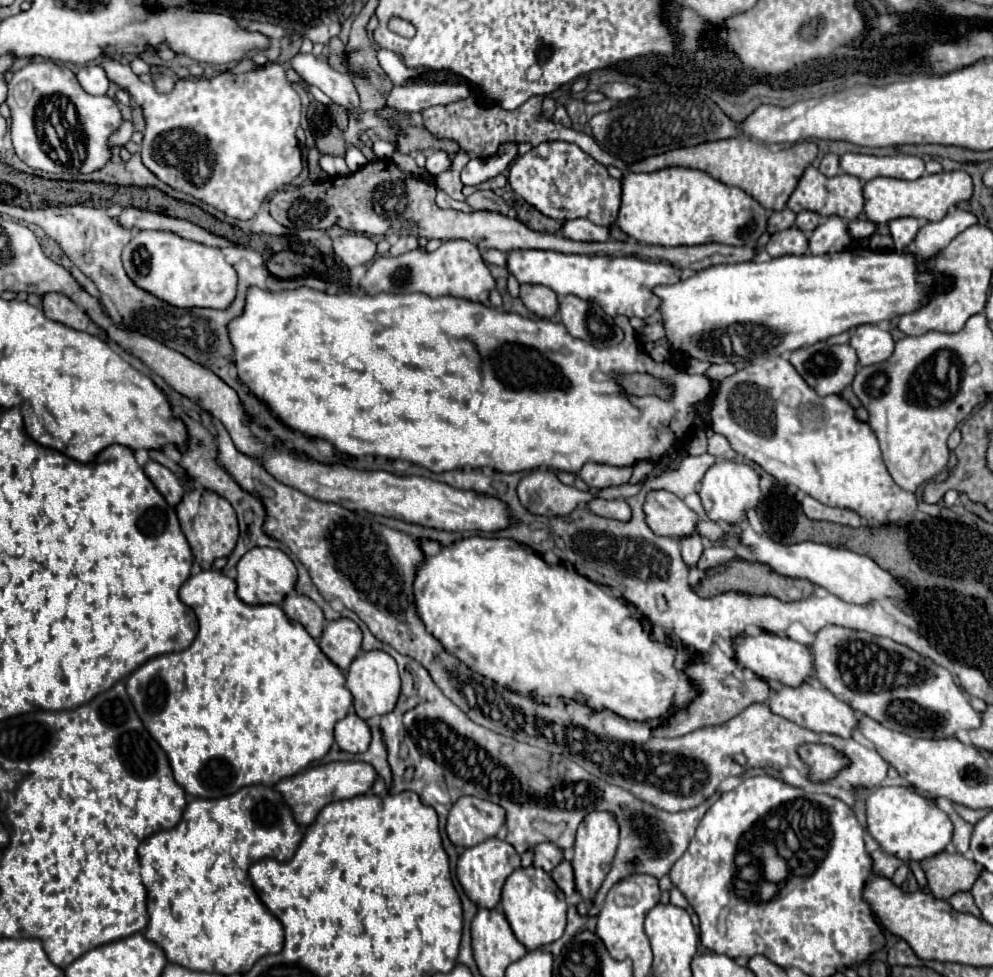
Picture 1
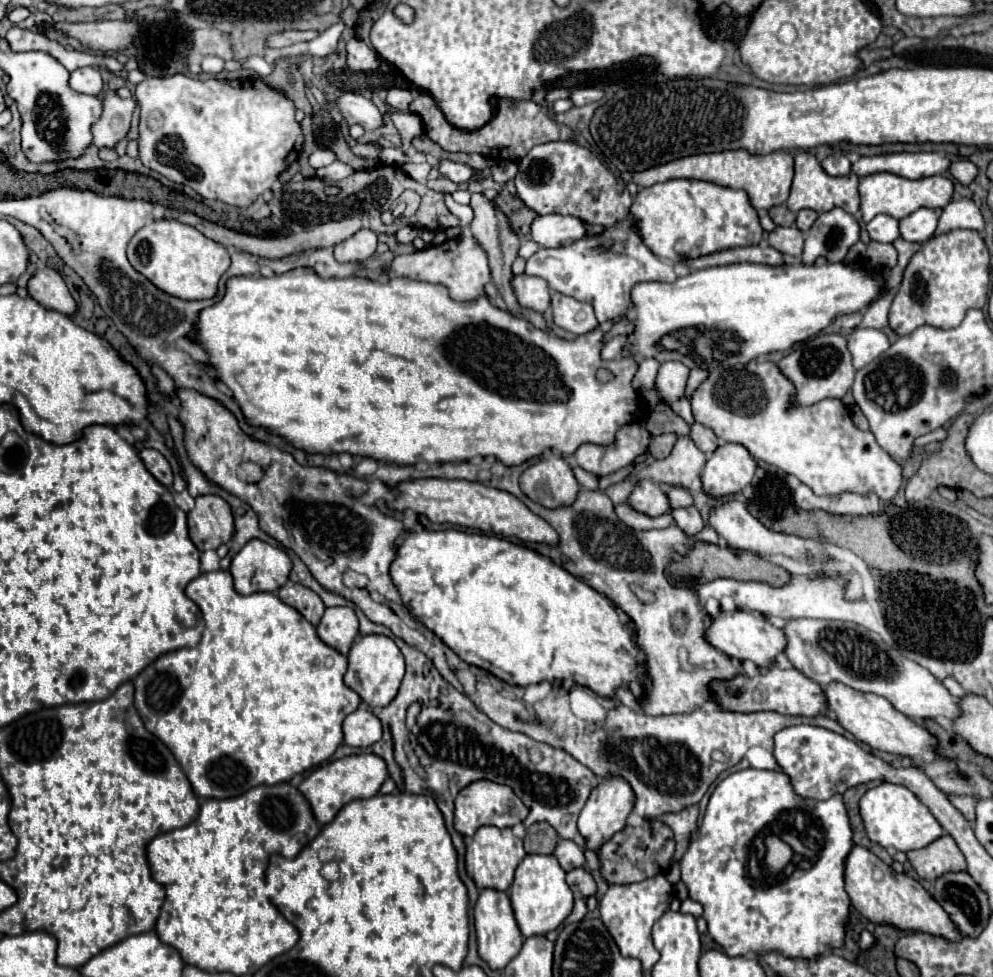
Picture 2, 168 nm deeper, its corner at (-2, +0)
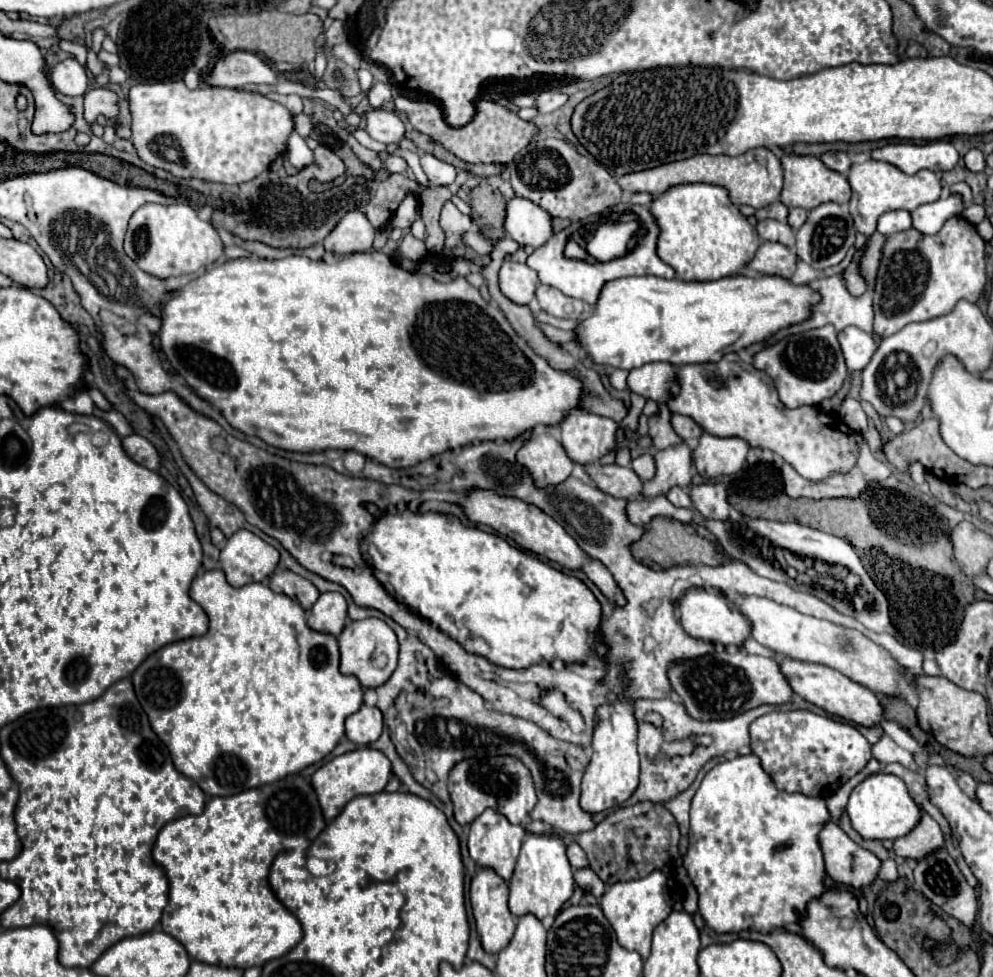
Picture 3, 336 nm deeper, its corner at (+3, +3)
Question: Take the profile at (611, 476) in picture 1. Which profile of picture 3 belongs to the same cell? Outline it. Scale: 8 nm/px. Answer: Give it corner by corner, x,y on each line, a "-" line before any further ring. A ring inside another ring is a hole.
577,409
561,421
561,445
567,455
581,465
599,461
613,449
617,427
619,425
609,417

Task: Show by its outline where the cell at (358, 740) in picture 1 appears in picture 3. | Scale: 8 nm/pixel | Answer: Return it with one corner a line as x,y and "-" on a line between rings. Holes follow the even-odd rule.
363,705
357,713
347,717
345,721
345,735
349,741
357,745
373,743
381,737
383,731
383,715
377,707

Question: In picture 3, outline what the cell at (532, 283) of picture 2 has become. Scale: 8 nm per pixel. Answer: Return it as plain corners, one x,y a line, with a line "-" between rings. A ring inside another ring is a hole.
503,261
499,271
499,287
505,297
509,297
513,303
529,305
535,297
535,289
539,285
537,273
527,267
525,263
515,261

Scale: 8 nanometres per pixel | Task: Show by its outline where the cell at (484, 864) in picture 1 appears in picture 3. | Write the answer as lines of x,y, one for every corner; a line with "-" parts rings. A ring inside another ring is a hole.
485,809
469,827
469,853
477,865
491,865
491,869
495,869
499,877
509,881
515,869
515,861
517,861
523,837
525,837
525,829
521,825
509,823
509,819
497,813
495,809

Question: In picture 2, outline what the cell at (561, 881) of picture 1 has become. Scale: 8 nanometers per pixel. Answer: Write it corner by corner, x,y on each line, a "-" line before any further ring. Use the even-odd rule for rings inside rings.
574,868
574,870
566,872
566,884
572,888
572,892
576,896
588,898
588,896
592,896
596,892
596,884
594,884
592,876
582,868

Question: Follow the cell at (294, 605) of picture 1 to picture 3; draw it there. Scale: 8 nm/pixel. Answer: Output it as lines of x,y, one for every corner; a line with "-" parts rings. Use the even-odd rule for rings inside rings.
281,571
281,573
273,573
267,581
267,585
277,591
277,593
285,593
291,599
295,599
303,609
311,609
311,605
319,599
319,591
315,589
315,585
307,579
303,579
301,575
293,573
293,571

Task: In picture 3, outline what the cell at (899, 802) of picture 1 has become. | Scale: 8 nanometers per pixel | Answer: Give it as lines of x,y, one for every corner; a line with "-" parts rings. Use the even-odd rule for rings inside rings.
873,773
863,779
849,795
847,815
853,829
865,839
895,839
907,835
921,817
919,805
911,799
905,783
897,775

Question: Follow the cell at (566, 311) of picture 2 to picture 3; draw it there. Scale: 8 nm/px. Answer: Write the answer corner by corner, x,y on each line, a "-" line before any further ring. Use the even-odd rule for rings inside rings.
539,285
535,291
537,303
543,311
563,319
579,319
583,313
583,301
563,295
559,289
549,285

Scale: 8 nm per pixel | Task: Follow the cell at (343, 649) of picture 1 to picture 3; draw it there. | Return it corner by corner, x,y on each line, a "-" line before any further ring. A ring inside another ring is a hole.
321,593
307,613
307,625
321,633
339,635
347,623
347,601
341,593

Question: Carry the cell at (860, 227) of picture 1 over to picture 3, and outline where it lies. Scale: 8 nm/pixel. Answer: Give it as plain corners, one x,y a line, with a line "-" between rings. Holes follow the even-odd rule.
905,209
887,211
879,217
877,231
883,233
885,237
889,237
893,233
899,233
899,231
905,231
905,229
911,229
911,213
905,211

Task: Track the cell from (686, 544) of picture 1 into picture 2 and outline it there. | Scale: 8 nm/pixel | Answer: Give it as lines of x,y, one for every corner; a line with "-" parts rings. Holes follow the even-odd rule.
676,508
676,510
672,510
672,516
674,516
676,526
686,536
696,536
704,528
704,522
696,508

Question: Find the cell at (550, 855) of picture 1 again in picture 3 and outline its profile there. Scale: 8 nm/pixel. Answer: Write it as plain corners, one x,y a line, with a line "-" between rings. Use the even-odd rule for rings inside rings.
575,841
569,843
569,847
567,847
567,857
569,857
569,863
571,863
575,869
583,869
583,867
589,865
585,851
583,851
583,849
579,847
579,843
575,843

